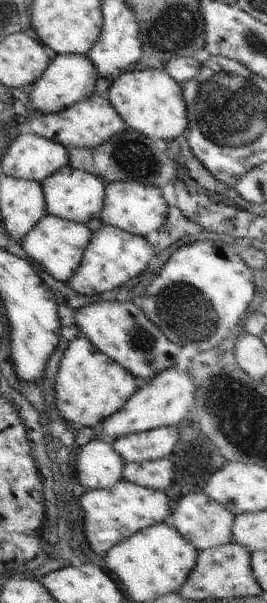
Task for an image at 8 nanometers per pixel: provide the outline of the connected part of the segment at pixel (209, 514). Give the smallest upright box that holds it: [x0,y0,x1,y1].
[170,492,235,551]

